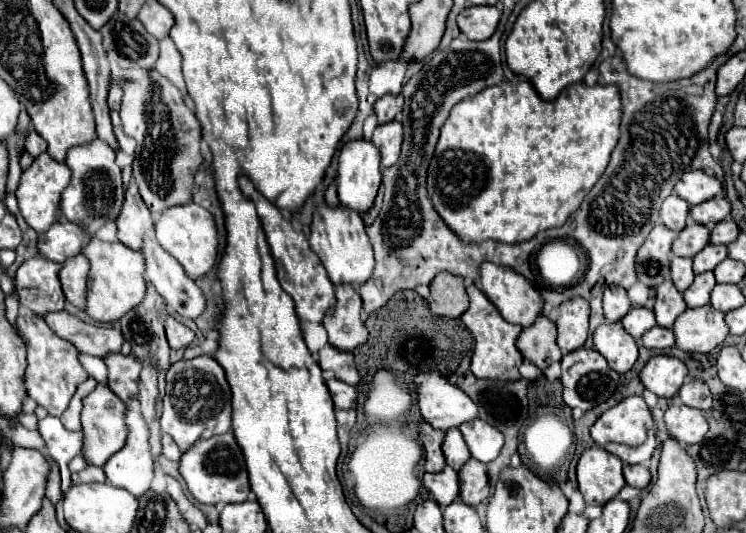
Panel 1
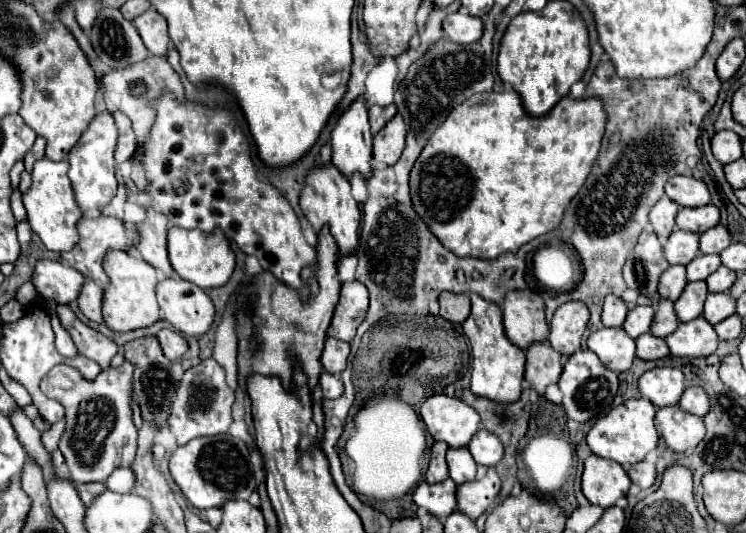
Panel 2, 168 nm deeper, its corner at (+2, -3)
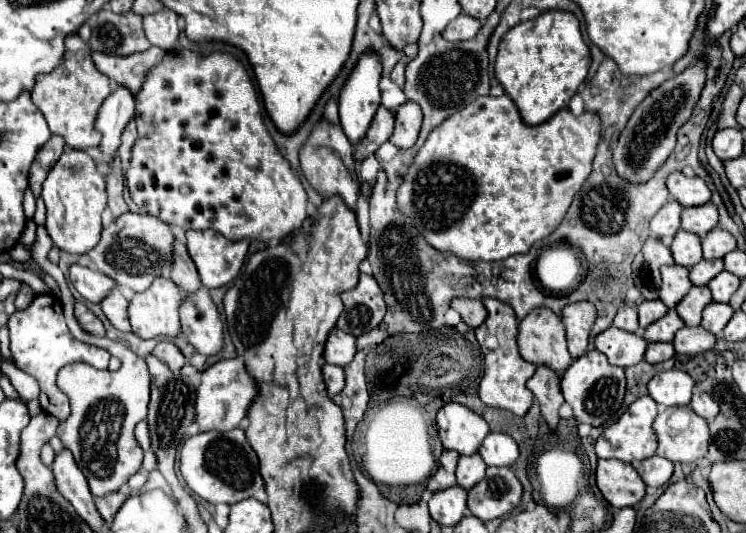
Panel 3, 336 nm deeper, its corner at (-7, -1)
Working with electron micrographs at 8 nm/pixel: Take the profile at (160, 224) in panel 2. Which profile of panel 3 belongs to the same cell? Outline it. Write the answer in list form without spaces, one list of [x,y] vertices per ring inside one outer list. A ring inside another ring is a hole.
[[[175,239],[173,243],[173,261],[171,261],[171,279],[177,283],[183,291],[197,291],[201,287],[201,281],[197,277],[197,269],[193,267],[193,261],[185,249],[185,243]]]

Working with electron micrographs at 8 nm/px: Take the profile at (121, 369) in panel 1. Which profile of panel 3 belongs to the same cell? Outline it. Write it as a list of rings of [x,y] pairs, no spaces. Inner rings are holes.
[[[141,421],[137,427],[135,427],[135,437],[139,441],[141,448],[146,451],[151,445],[150,431],[147,429],[147,421]]]

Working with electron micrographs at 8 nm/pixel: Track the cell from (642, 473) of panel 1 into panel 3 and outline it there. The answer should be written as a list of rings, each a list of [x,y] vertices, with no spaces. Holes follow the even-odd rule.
[[[659,455],[649,457],[649,459],[645,459],[641,463],[639,475],[643,477],[645,485],[649,485],[649,487],[661,487],[673,475],[673,463],[663,459],[663,457],[659,457]]]

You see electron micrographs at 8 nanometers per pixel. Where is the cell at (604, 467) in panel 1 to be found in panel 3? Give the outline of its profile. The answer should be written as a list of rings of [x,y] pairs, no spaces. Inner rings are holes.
[[[597,459],[597,487],[615,507],[635,507],[645,495],[645,483],[633,465],[613,459]]]

